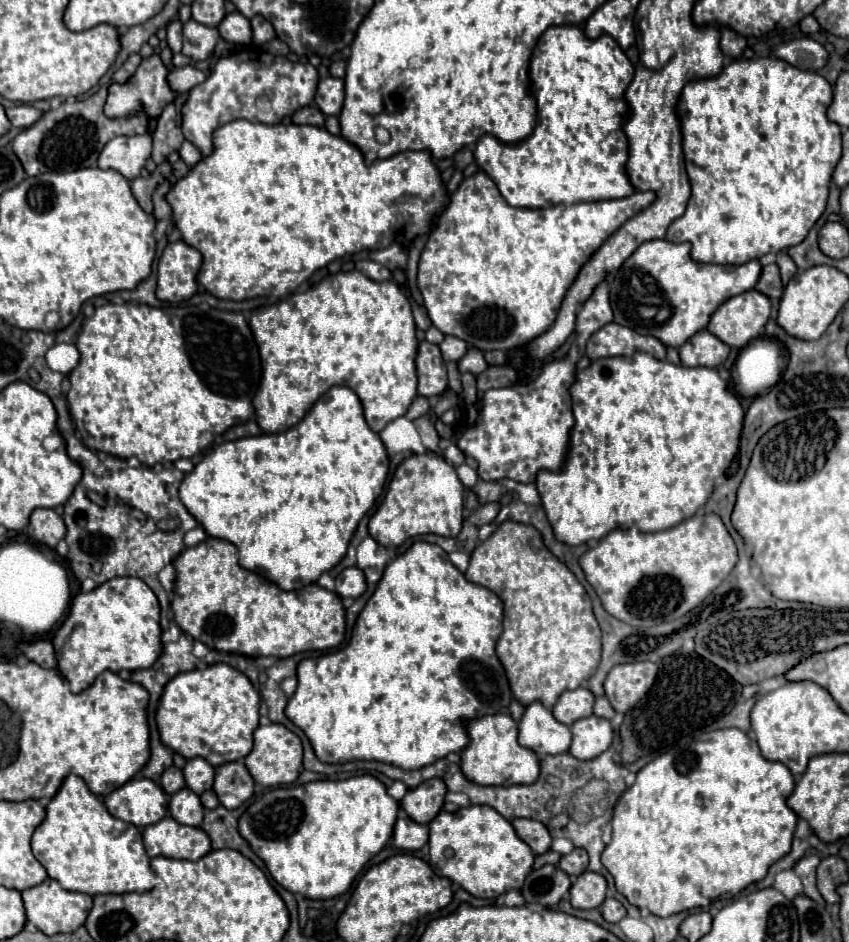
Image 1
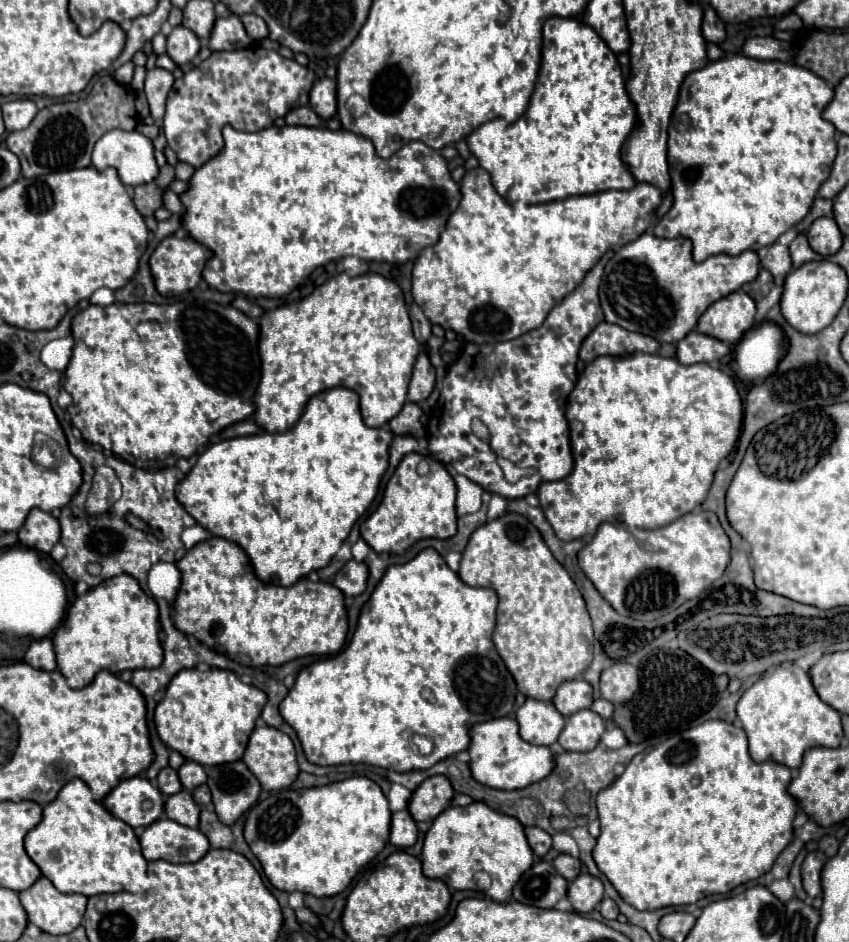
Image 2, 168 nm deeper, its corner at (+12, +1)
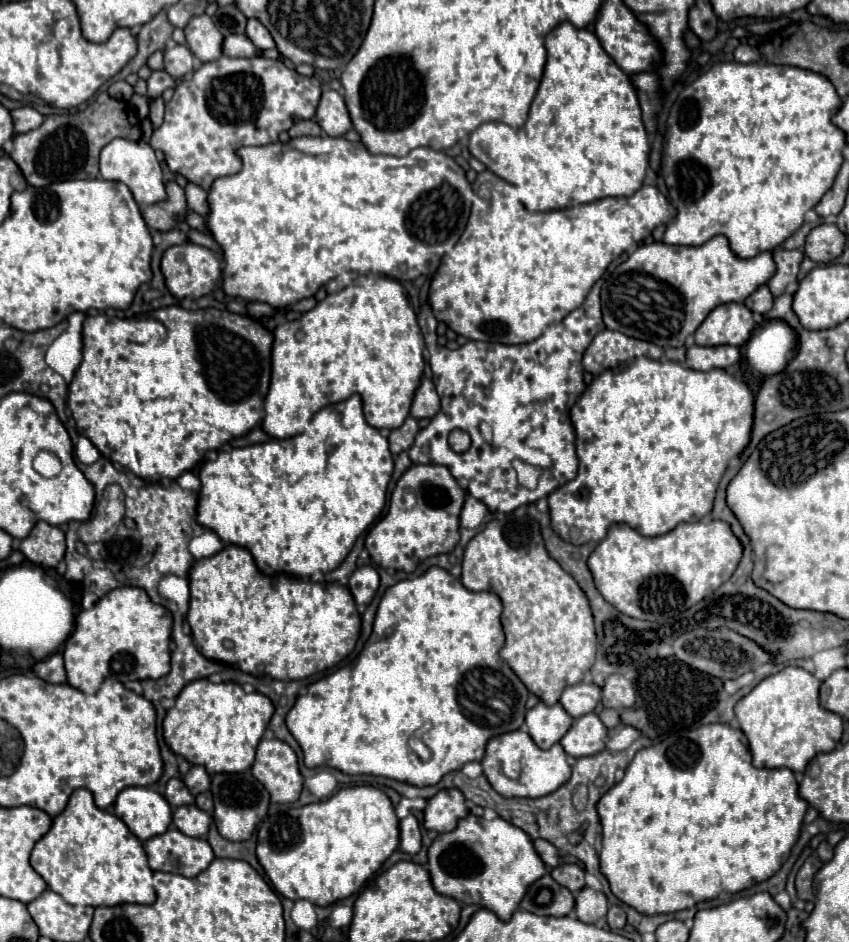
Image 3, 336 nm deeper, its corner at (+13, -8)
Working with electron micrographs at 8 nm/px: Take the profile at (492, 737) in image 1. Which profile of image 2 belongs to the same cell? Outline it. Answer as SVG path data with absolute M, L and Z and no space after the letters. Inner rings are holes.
M501 717L501 719L477 723L471 729L469 755L471 755L473 777L483 785L503 789L503 791L523 789L531 783L537 783L537 781L549 777L557 765L555 755L549 747L531 745L531 743L521 739L519 725L513 717Z

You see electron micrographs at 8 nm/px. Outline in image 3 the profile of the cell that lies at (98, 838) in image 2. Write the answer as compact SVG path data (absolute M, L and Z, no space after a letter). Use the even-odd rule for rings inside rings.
M84 788L74 790L66 810L52 820L50 830L36 842L30 864L46 880L48 888L68 904L118 906L152 904L156 900L142 842L120 818L100 810Z

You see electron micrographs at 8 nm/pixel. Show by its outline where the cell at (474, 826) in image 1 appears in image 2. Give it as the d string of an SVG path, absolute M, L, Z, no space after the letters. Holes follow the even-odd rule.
M471 803L467 807L447 807L431 825L431 829L425 835L425 845L423 845L423 853L421 853L421 863L423 863L423 871L425 875L433 877L433 879L441 879L445 881L451 889L475 889L475 881L473 875L477 871L487 871L491 875L491 887L485 891L493 901L507 901L515 883L519 881L519 877L535 863L535 853L529 847L529 841L525 837L525 827L509 815L497 813L491 807L487 807L485 803Z

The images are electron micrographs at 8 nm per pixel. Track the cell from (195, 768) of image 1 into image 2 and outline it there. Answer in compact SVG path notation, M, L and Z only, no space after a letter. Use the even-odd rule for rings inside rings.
M187 761L185 765L181 765L179 775L181 775L183 787L189 789L189 791L193 791L195 787L199 787L199 785L203 785L207 781L207 773L205 773L203 765L199 765L195 761Z

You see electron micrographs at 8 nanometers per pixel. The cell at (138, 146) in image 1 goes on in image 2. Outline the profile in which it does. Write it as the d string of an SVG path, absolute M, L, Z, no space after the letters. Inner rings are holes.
M111 129L97 141L97 145L93 149L93 167L97 167L99 171L103 171L107 167L115 167L119 173L119 179L129 187L149 183L159 173L151 139L139 131L123 131L123 129Z

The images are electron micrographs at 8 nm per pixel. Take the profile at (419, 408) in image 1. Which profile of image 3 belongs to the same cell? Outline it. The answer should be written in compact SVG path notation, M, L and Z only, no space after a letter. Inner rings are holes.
M408 416L400 428L396 428L396 430L392 430L392 432L388 434L390 452L392 452L394 456L398 456L400 452L406 452L406 450L412 446L412 440L416 438L418 430L420 430L420 428L418 428L418 422L416 422L412 416Z

